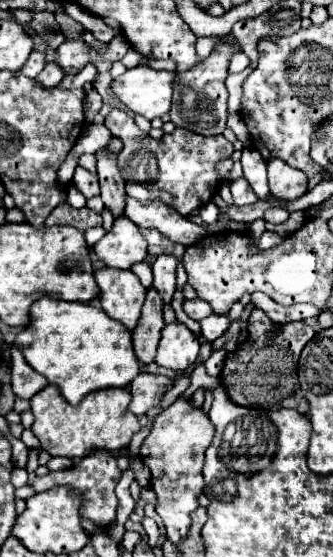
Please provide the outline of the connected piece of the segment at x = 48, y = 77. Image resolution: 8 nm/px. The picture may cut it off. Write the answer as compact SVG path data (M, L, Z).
M48 63L42 69L42 73L38 73L36 83L42 85L42 87L54 87L54 85L58 85L62 81L62 77L64 77L62 69L58 69L58 65L54 65L54 63Z

